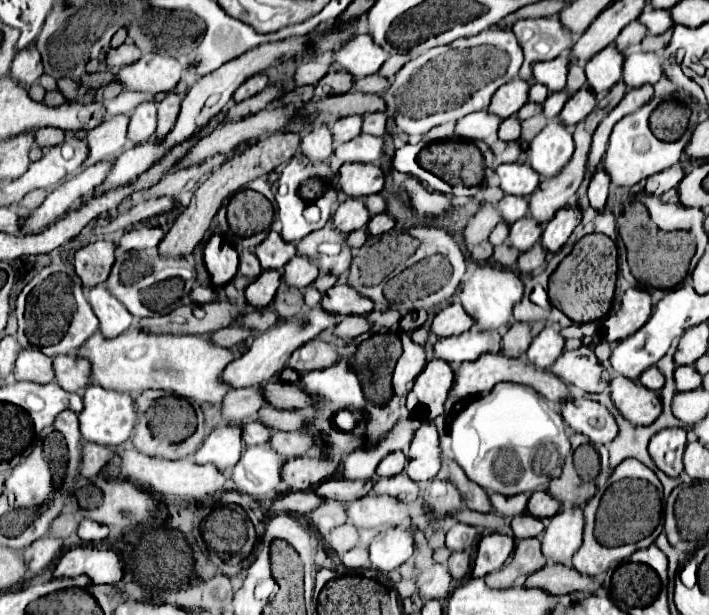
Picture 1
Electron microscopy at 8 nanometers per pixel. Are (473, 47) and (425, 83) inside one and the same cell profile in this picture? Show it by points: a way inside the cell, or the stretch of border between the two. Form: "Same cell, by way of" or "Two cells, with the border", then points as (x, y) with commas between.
Same cell, by way of (459, 73)

